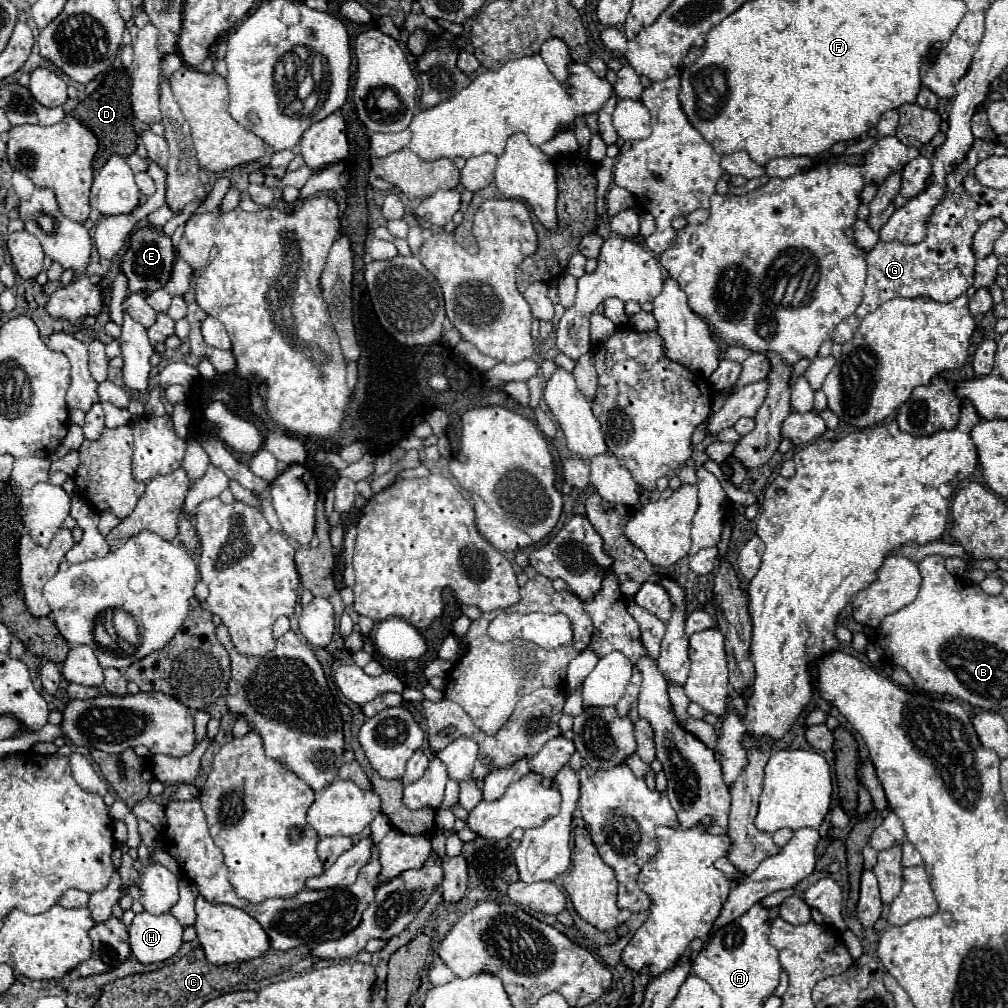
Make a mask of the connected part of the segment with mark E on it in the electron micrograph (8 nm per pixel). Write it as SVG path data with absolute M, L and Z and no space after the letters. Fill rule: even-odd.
M153 226L137 228L129 238L129 248L121 258L121 272L127 278L127 294L141 294L149 296L149 292L165 288L165 284L171 278L173 272L173 260L175 260L175 246L171 242L171 236L167 236L163 230L157 230Z

